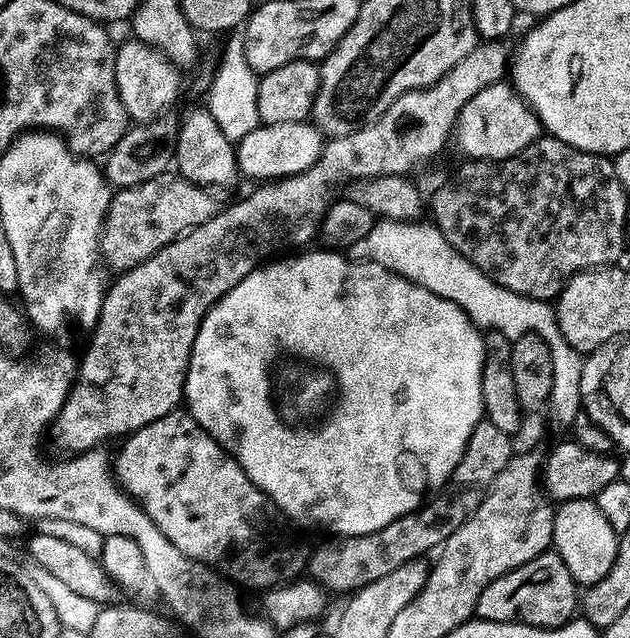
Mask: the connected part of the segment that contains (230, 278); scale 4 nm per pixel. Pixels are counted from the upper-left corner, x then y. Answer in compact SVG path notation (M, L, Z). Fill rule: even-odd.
M485 40L479 41L477 46L472 48L472 52L468 52L468 56L464 56L464 60L460 60L460 64L448 68L448 72L444 72L444 76L440 76L440 80L436 80L436 84L425 86L419 90L409 90L404 92L404 96L400 96L394 101L389 108L379 116L372 124L368 124L364 128L360 128L356 132L352 132L348 136L340 136L339 138L331 138L322 147L322 155L316 160L316 164L312 164L312 168L308 168L299 174L293 174L287 178L275 178L271 181L263 181L261 184L255 185L256 188L247 198L242 198L239 202L234 202L230 207L219 209L216 216L212 216L212 220L208 220L204 224L200 224L196 229L190 230L186 234L180 235L174 242L170 242L164 248L160 248L152 255L151 258L144 259L138 266L134 266L130 270L119 273L118 278L109 283L106 291L106 299L102 301L102 311L98 317L98 323L94 325L92 333L89 335L90 347L86 350L86 355L80 358L80 365L77 367L76 374L86 386L75 384L70 388L70 394L66 397L66 403L60 408L60 412L55 416L52 423L52 435L54 434L54 442L63 451L66 456L75 454L83 454L85 450L92 450L101 447L102 442L106 442L109 438L118 438L117 440L125 439L127 436L134 433L135 430L144 428L148 424L152 424L152 420L160 420L160 416L168 416L173 410L179 409L183 405L184 395L186 392L186 369L190 363L192 356L192 344L196 340L196 332L200 328L200 324L204 320L204 316L212 307L221 300L228 292L232 292L232 288L236 288L236 284L240 284L240 280L244 280L244 276L248 276L256 267L263 265L267 260L273 259L279 252L290 252L293 246L302 246L298 248L306 248L313 238L319 237L322 229L322 221L326 215L326 209L330 207L332 199L335 197L333 186L345 187L347 184L358 181L359 178L379 178L380 176L392 176L393 174L409 175L410 170L417 168L421 162L426 162L429 158L434 158L446 146L446 141L451 141L452 135L455 133L455 126L461 109L471 100L472 96L476 96L481 89L488 88L489 85L503 81L508 74L508 63L512 58L512 50L506 47L505 41L488 42ZM90 386L95 386L99 390L99 394L94 394L94 390Z

